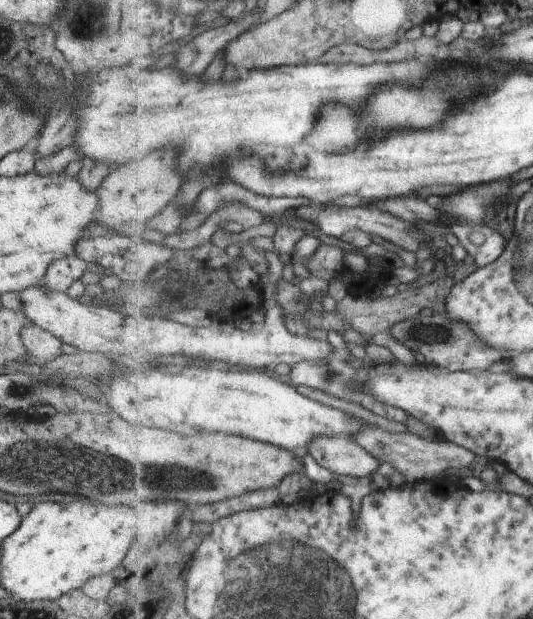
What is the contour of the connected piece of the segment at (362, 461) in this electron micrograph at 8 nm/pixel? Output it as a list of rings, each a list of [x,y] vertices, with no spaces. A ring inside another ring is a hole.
[[[347,436],[318,437],[307,451],[333,474],[372,477],[381,462],[362,445]]]

